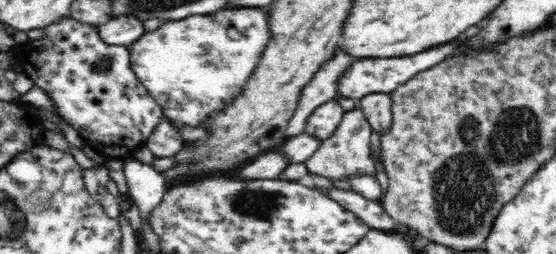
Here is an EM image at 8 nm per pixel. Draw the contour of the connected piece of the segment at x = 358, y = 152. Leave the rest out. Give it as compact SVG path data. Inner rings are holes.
M356 101L354 109L345 111L341 124L335 127L333 134L327 139L323 140L323 145L315 151L311 158L306 161L307 169L311 173L323 175L326 178L343 179L347 175L353 173L375 173L375 165L371 160L370 149L370 133L371 124L365 118L365 112L361 108L361 103Z

